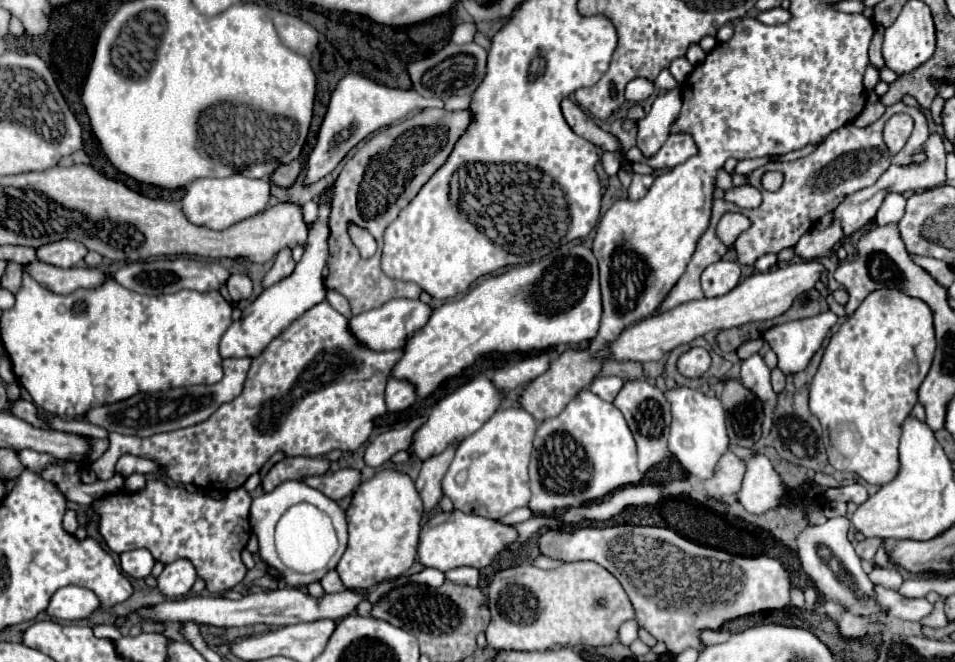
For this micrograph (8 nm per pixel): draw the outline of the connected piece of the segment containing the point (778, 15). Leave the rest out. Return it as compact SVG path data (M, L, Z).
M771 8L771 10L765 10L765 12L759 12L757 14L757 20L761 24L783 24L791 18L791 14L783 8Z

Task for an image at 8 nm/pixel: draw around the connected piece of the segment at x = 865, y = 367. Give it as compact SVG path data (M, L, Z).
M895 290L871 292L871 296L867 296L867 300L863 300L863 304L855 310L855 314L849 316L841 324L841 328L831 336L809 388L809 408L813 414L821 414L821 418L829 420L827 456L829 464L835 470L853 472L869 484L887 484L897 476L899 424L903 424L903 420L915 406L917 390L923 382L915 358L915 346L923 340L933 342L931 346L935 346L931 310L927 308L927 304L923 304L923 300L911 300L909 296L903 296L903 292Z

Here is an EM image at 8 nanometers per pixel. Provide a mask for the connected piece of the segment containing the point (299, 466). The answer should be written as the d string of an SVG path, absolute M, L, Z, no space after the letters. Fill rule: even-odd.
M283 458L263 478L263 490L271 492L281 482L325 474L329 470L329 464L331 462L327 458Z

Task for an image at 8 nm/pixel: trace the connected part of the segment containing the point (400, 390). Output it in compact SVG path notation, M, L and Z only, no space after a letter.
M389 378L385 390L385 402L389 412L403 412L415 402L415 386L409 380Z

